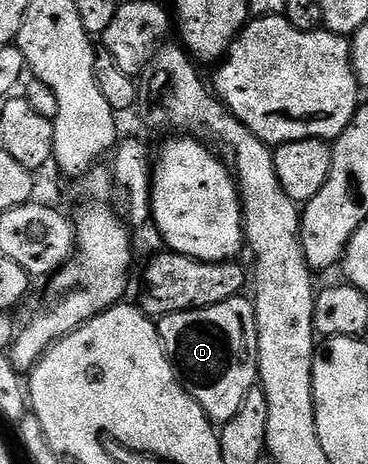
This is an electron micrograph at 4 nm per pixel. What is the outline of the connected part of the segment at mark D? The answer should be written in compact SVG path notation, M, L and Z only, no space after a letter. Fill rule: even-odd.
M239 296L199 310L185 310L157 319L158 335L186 391L204 408L210 421L224 424L240 412L248 392L259 385L258 325L253 301Z

